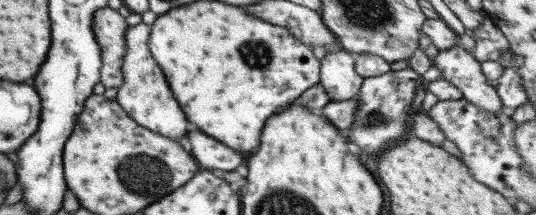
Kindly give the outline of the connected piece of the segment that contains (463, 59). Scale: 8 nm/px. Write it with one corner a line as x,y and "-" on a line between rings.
461,46
438,51
432,58
431,66
440,71
442,79
461,92
466,102
496,114
503,111
495,87
487,83
474,55
466,52

